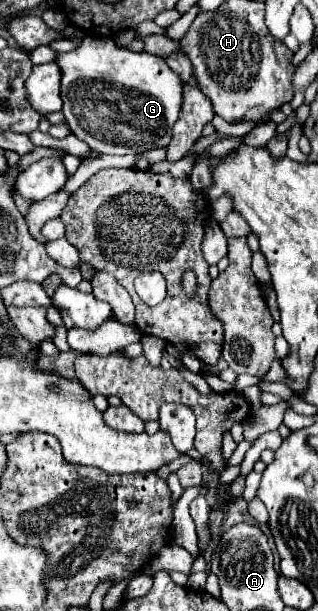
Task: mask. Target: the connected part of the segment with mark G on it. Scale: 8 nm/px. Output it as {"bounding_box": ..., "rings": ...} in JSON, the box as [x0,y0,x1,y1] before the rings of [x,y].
{"bounding_box":[55,35,183,155],"rings":[[[89,35],[77,49],[69,53],[57,53],[55,63],[61,69],[61,99],[67,125],[71,133],[85,141],[93,151],[107,155],[127,155],[169,145],[171,129],[179,117],[183,101],[183,81],[161,57],[121,49],[111,37]]]}

